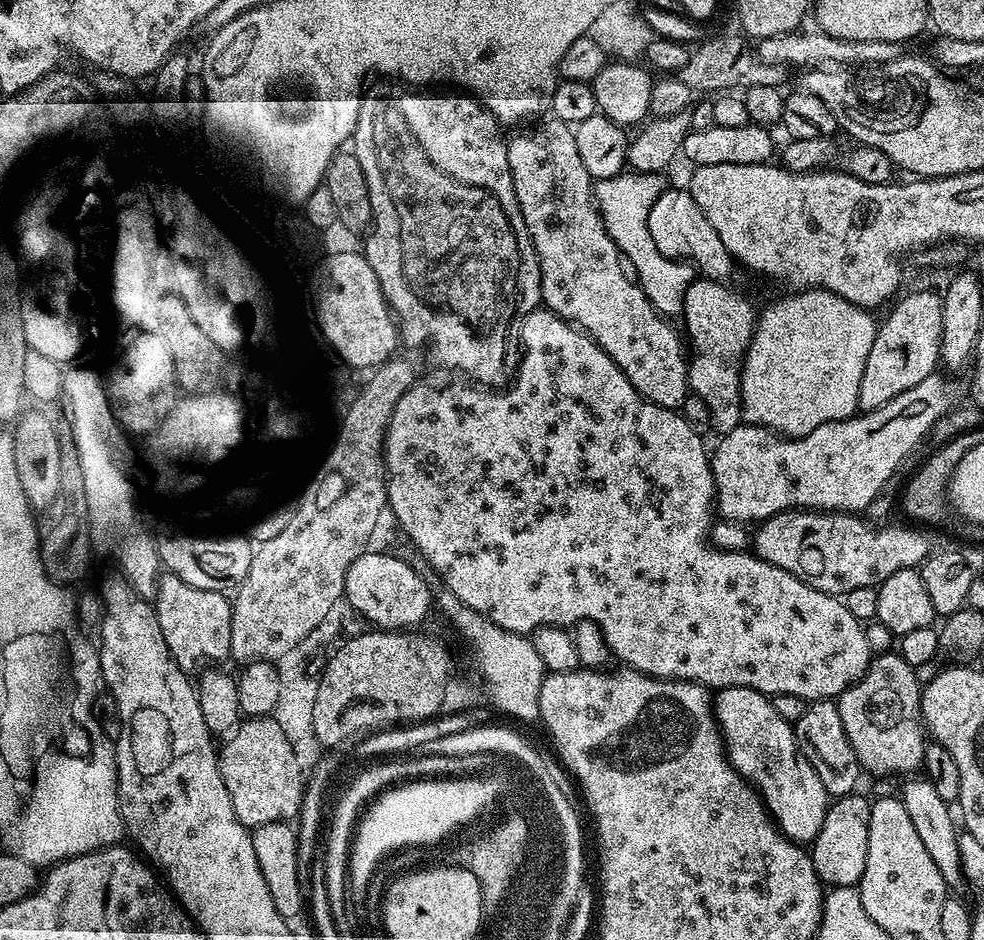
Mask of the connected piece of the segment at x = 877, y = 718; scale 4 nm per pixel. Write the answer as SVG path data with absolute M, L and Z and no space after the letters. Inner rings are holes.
M891 650L877 655L867 674L835 701L838 714L842 714L842 726L846 726L846 736L865 773L904 778L923 769L926 729L920 713L921 691L916 669Z

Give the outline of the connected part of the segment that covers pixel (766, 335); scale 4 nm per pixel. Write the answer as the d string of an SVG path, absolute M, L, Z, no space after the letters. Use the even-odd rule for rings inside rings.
M820 288L803 289L801 292L791 293L792 296L784 298L766 309L759 315L756 324L755 334L752 336L751 346L744 356L744 366L738 383L738 390L741 397L741 411L743 419L749 423L758 425L761 428L768 428L773 432L789 439L800 439L810 435L818 427L832 421L846 420L855 415L859 409L862 373L866 368L866 361L870 356L871 347L876 337L877 321L867 309L850 303L848 299Z

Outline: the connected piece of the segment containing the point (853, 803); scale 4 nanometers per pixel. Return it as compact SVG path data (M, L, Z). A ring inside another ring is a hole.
M853 794L837 796L831 801L822 818L822 830L810 845L810 855L814 870L821 884L828 888L857 887L866 870L866 854L870 850L870 810L869 797Z

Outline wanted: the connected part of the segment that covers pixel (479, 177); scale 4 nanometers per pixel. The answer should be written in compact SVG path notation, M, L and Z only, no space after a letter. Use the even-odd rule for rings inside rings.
M376 84L373 88L371 85L370 92L373 92L373 96L365 95L360 101L360 117L354 133L354 151L358 162L362 162L368 182L368 192L372 195L370 224L371 228L373 227L372 233L368 236L368 245L363 245L362 251L368 257L378 282L384 287L384 299L388 301L398 317L398 327L403 343L409 344L412 348L420 348L425 344L438 363L445 364L448 368L457 368L458 371L473 376L476 379L473 381L500 390L520 371L524 320L542 304L540 261L536 256L536 247L532 241L532 235L528 232L514 190L514 182L510 174L508 140L500 133L501 121L497 120L496 115L471 94L443 96L440 92L428 92L432 90L404 91L408 92L391 96L386 85Z

